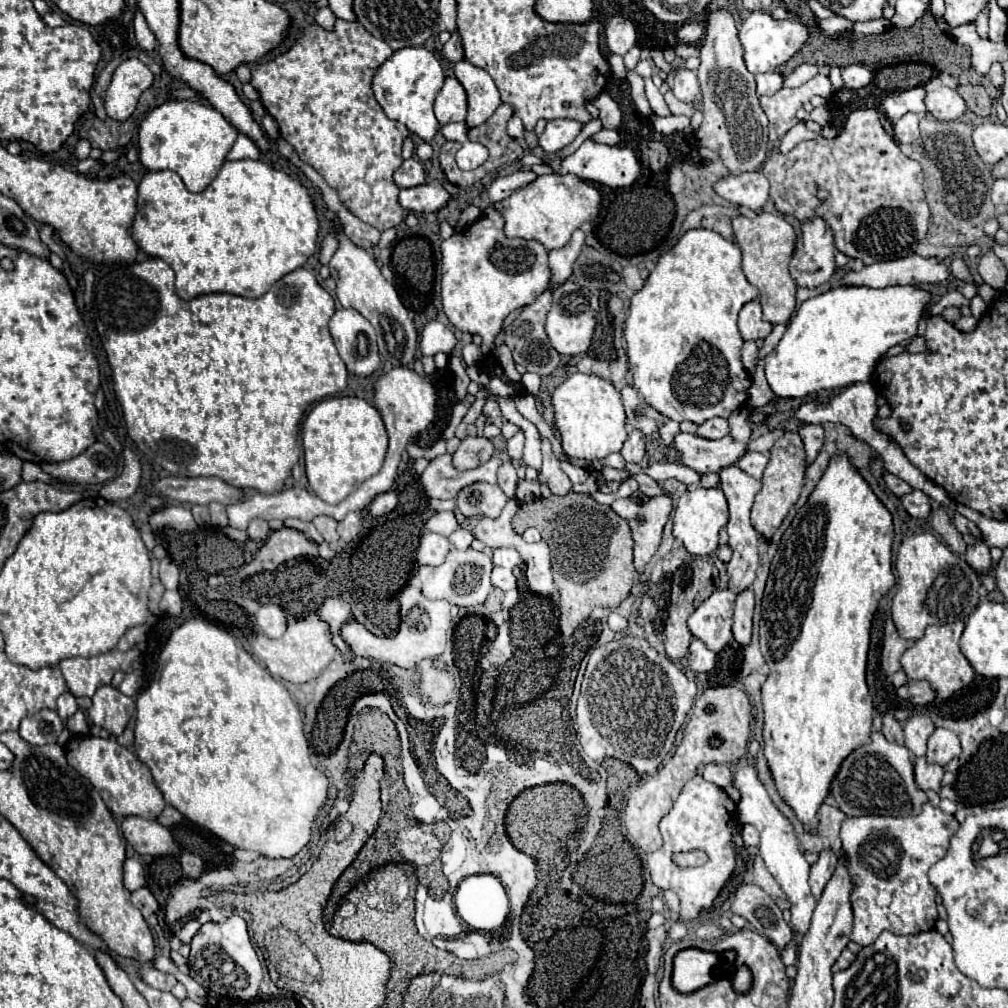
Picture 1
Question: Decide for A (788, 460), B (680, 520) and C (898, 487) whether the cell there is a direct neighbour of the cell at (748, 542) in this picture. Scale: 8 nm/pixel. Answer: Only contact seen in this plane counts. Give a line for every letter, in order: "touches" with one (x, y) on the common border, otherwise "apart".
A: touches (751, 510)
B: touches (727, 504)
C: apart

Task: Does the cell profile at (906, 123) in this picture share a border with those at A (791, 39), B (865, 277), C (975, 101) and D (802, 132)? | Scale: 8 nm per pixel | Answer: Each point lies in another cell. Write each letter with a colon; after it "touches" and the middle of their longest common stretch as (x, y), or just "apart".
A: apart
B: apart
C: apart
D: apart

